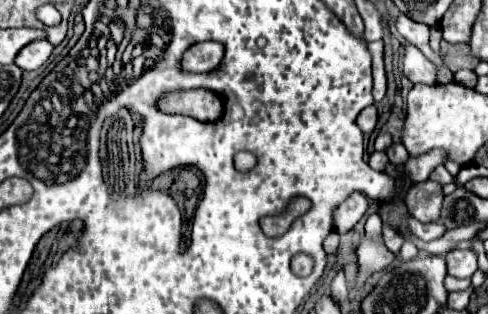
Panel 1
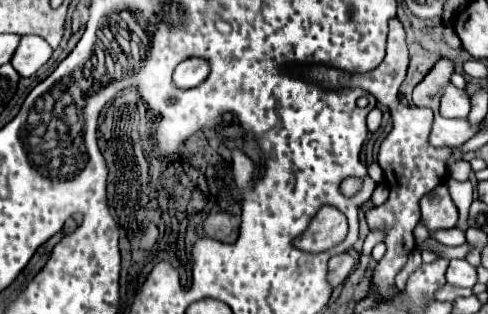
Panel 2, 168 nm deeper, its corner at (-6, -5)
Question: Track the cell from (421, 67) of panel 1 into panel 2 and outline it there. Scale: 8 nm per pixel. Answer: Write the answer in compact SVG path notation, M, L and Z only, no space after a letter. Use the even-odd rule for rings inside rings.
M453 83L443 87L441 95L441 115L443 117L467 117L471 109L469 95L465 89L457 89Z

